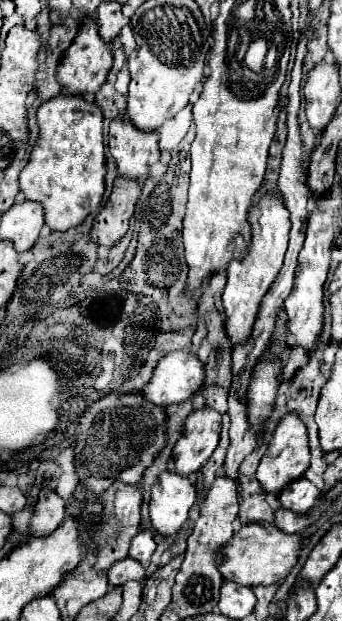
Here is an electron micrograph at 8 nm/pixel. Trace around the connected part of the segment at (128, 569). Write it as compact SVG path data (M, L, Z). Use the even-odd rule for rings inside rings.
M127 557L123 561L117 561L111 569L109 569L109 583L113 587L123 585L127 581L143 581L145 579L145 569L141 567L139 561Z

